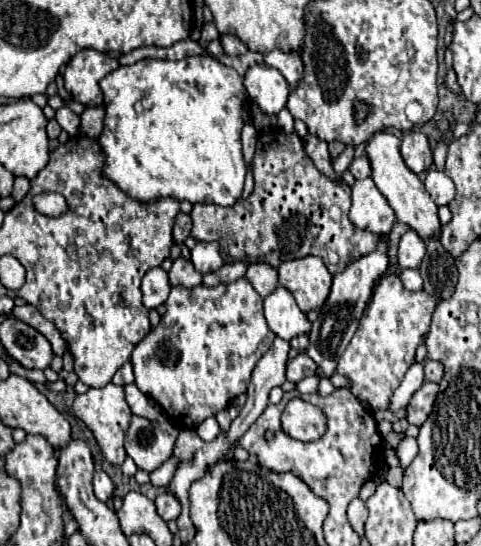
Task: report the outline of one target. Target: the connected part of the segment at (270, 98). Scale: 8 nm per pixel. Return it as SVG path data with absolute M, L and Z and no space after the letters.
M251 66L245 72L245 88L249 98L265 112L277 114L289 96L289 84L277 68L271 66Z

